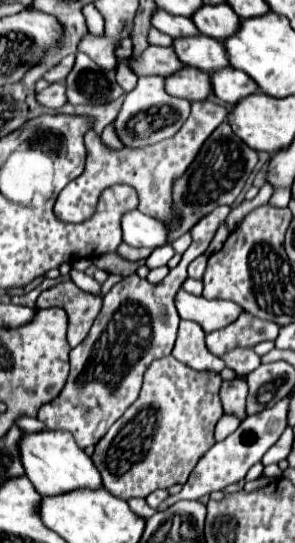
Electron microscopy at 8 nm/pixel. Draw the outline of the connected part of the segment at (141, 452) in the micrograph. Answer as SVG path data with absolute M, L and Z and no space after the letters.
M164 356L154 360L152 366L144 374L144 386L140 390L138 400L114 422L114 426L106 432L106 436L96 444L94 454L90 456L94 466L100 472L102 484L108 492L122 500L130 498L146 498L150 492L158 488L168 488L174 484L184 484L190 476L190 470L198 464L198 460L216 444L214 440L214 426L224 414L222 402L218 398L222 378L214 372L196 372L174 356Z

